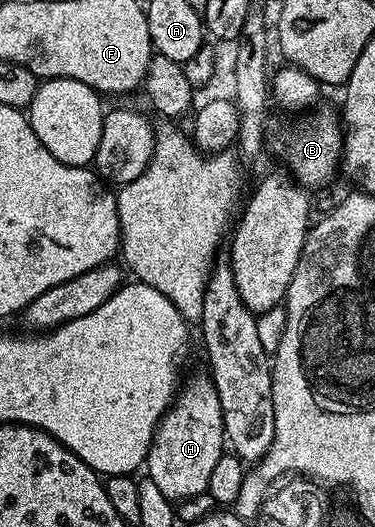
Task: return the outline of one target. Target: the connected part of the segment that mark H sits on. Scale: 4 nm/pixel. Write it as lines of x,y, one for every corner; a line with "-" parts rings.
211,376
192,377
189,381
187,378
181,384
172,406
164,412
150,443
146,462
147,480
153,481
166,499
174,503
185,501
199,493
207,493
210,474
225,453
222,403
218,403
218,391

